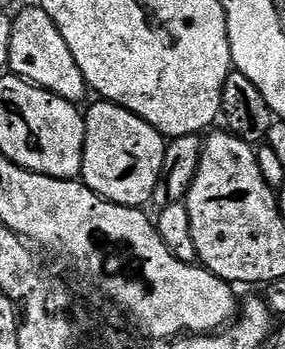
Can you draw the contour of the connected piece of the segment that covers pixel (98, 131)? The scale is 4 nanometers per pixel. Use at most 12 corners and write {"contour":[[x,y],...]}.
{"contour":[[115,103],[86,108],[81,182],[151,203],[167,143]]}

